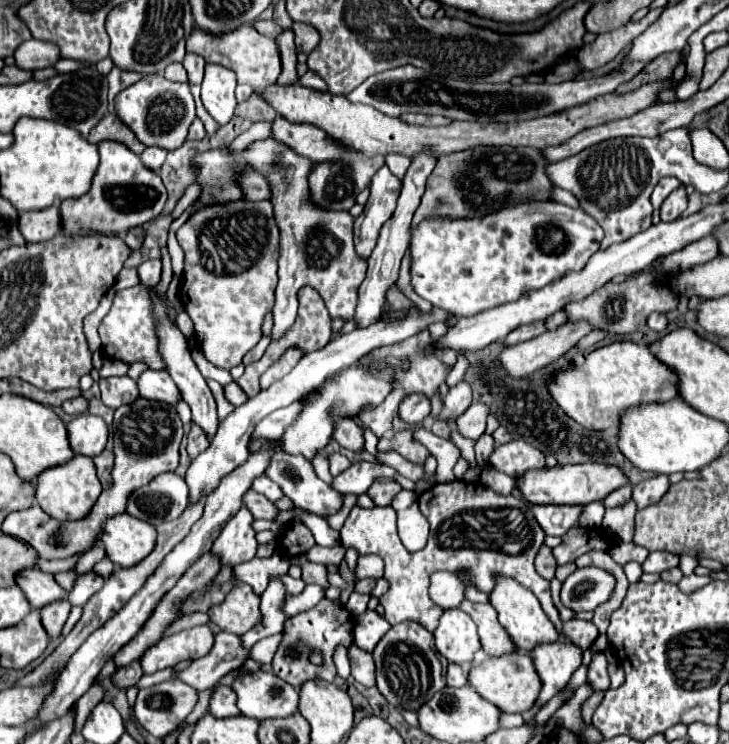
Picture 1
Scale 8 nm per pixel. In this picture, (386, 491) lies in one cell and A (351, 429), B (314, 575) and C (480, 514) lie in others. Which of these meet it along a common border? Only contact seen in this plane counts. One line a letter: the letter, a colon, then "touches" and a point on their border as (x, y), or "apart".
A: apart
B: apart
C: touches (383, 506)

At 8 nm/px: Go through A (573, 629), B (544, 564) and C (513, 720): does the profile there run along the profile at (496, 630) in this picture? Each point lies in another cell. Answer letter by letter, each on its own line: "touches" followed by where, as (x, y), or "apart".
A: apart
B: apart
C: apart

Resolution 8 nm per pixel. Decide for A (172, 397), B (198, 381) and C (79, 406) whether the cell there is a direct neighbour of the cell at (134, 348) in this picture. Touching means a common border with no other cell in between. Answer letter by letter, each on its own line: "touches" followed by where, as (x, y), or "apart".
A: touches (156, 369)
B: touches (156, 331)
C: apart

